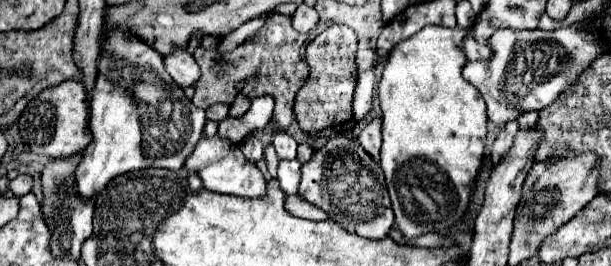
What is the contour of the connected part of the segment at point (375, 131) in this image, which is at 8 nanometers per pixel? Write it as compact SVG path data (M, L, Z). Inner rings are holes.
M373 119L359 135L359 145L375 159L379 161L379 149L381 149L381 119Z

